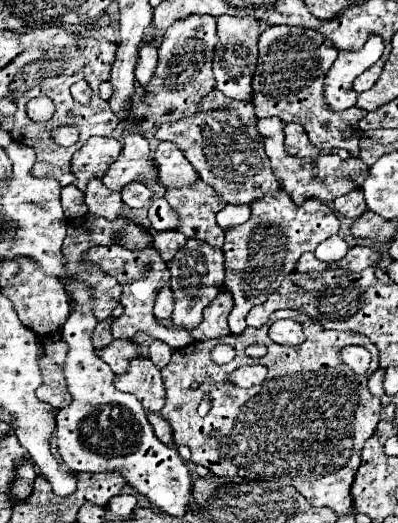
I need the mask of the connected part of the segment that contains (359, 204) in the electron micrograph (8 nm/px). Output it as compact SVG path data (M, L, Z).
M355 189L355 191L351 191L349 195L335 199L335 201L333 201L333 209L335 209L341 217L357 219L361 213L367 211L367 205L365 205L365 199L363 199L363 195L361 195L361 189Z

